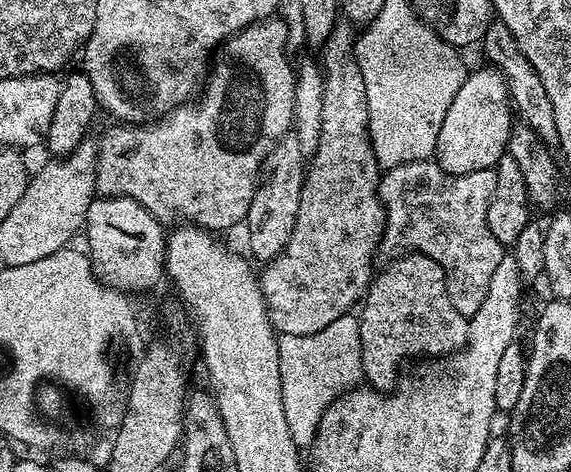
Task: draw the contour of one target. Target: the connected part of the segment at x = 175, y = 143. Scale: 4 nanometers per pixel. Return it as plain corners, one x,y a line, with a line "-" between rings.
280,18
260,20
257,24
250,24
236,32
234,36
223,41
221,47
214,53
214,63
210,65
207,83
203,85
198,96
193,102
180,104
166,117
153,124
142,126
111,126
103,137
98,137
97,151
95,154
95,190
100,197
124,196
149,210
153,218
157,218
164,226
182,226
194,224
197,228
205,228
212,234
223,234
226,228
234,224
242,225
249,214
249,204
253,202
256,188
261,183
261,169
265,158
273,150
273,146
282,137
292,131
295,118
295,77
296,69
291,68
287,61
287,24

